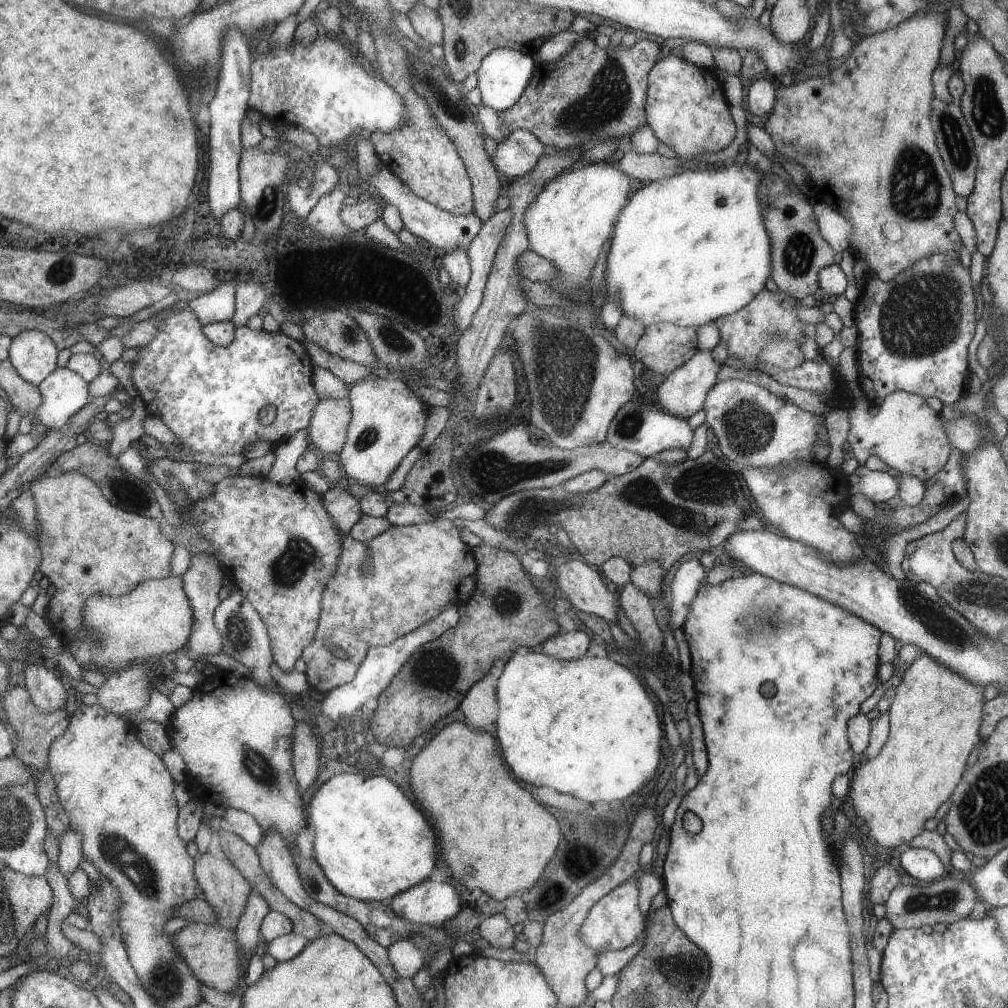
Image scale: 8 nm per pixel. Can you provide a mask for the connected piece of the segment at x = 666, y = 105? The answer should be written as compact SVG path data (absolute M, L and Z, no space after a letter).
M673 55L655 62L649 72L645 112L646 123L655 138L683 159L723 150L735 134L728 102L723 98L721 84L711 74L711 69L697 68Z

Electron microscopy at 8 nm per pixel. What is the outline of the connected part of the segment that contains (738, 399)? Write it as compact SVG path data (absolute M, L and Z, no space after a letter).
M730 379L710 388L702 408L706 414L705 422L711 427L714 436L717 438L718 447L721 448L723 456L741 467L768 467L773 469L774 467L795 465L800 461L819 462L814 458L811 447L813 442L822 438L821 432L818 432L822 424L820 417L780 399L766 388L757 386L755 383Z

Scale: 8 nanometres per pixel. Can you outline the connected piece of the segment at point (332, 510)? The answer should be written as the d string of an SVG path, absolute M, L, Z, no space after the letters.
M344 482L330 485L323 493L323 502L340 538L348 534L348 530L362 515L358 499L345 491Z

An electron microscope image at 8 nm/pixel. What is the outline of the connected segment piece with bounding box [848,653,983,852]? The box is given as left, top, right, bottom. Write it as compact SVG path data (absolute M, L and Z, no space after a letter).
M925 653L900 671L900 683L888 706L889 730L886 741L878 753L861 762L854 770L851 783L851 802L859 820L864 820L868 834L888 852L923 832L923 823L933 817L935 810L954 792L965 772L965 760L979 742L977 728L981 722L981 689L968 683L961 675L950 671Z

